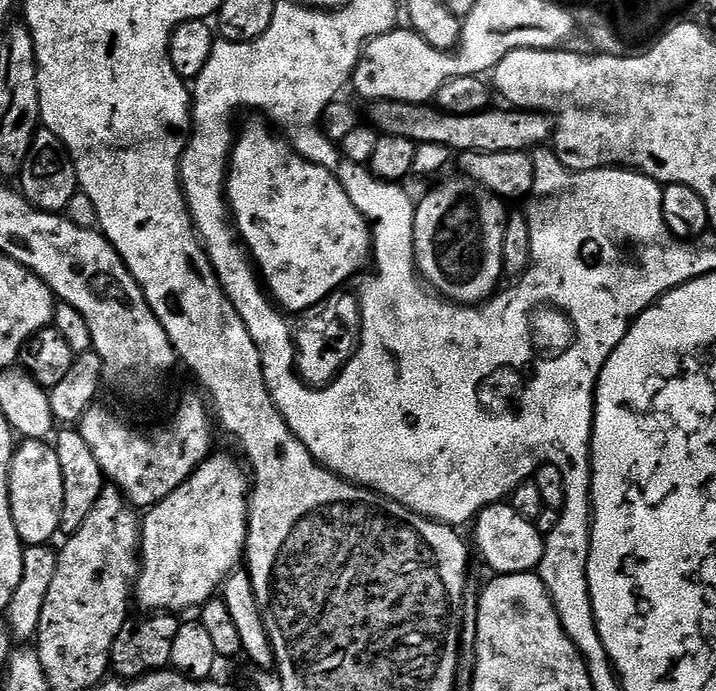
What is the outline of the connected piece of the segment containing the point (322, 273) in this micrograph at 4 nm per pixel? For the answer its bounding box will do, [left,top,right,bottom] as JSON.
[225,120,371,313]

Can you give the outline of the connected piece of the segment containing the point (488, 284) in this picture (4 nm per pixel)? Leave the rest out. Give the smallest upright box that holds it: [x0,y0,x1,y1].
[414,178,505,306]

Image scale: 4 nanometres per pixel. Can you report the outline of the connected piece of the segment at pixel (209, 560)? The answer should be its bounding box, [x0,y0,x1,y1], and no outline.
[134,454,250,614]

